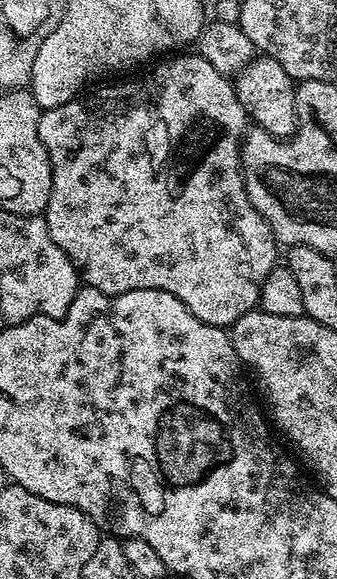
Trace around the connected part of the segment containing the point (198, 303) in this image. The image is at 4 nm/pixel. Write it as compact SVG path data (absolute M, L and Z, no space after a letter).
M186 51L181 55L167 56L150 68L135 81L122 81L119 85L99 84L95 93L83 92L60 107L39 112L38 135L52 169L50 198L44 210L48 235L52 235L56 247L68 255L78 270L79 278L89 288L107 293L109 297L141 289L168 291L176 295L180 303L187 305L196 319L209 325L229 327L236 319L240 319L240 315L250 313L259 304L258 296L264 279L280 261L280 246L274 239L274 232L270 230L270 222L263 219L256 207L252 207L242 178L242 139L246 136L248 118L231 78L216 71L212 63L199 57L197 52Z

